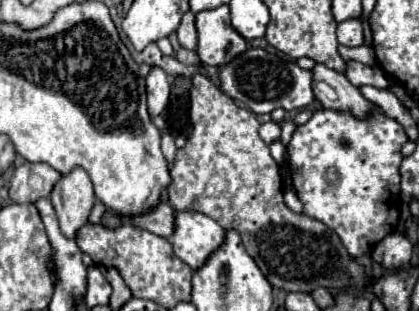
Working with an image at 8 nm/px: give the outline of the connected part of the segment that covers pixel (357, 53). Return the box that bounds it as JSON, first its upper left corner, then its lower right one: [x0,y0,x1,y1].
[338,44,377,66]

